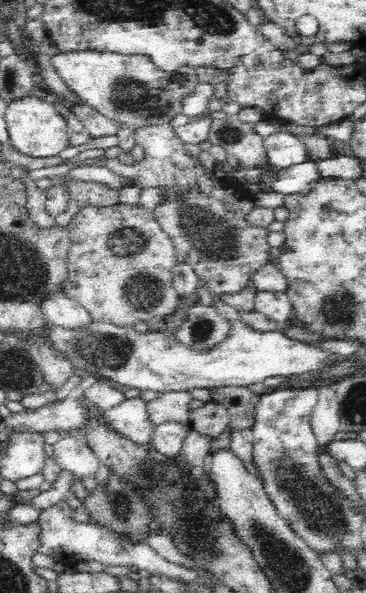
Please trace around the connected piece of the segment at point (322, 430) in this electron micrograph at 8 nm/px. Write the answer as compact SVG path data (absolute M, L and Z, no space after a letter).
M317 383L318 402L311 413L311 427L319 446L329 445L339 432L340 413L334 384Z

